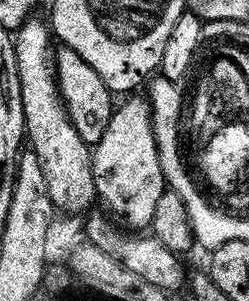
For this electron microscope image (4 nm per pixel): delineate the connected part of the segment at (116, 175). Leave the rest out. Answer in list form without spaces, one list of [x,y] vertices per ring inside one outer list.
[[[132,95],[115,106],[112,110],[112,117],[106,131],[102,132],[102,137],[98,139],[92,149],[92,174],[96,184],[97,198],[105,201],[118,216],[124,217],[124,221],[129,230],[144,231],[151,226],[152,216],[155,208],[158,207],[158,199],[166,191],[165,177],[162,163],[159,157],[159,147],[156,145],[155,131],[152,127],[152,110],[149,102],[140,95]]]

